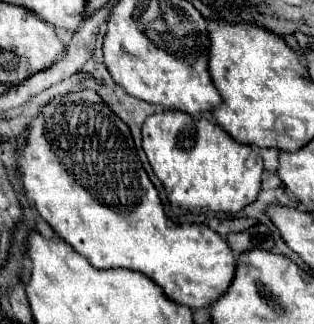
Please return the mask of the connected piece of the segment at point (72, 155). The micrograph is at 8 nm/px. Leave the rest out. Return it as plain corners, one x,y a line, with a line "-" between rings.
92,89
72,91
54,97
36,117
32,117
24,143
16,151
18,173
24,185
24,195
36,205
36,211
50,227
72,245
96,269
124,267
144,273
162,287
168,299
186,307
206,307
222,295
232,277
236,255
226,245
224,237
208,225
174,223
166,217
158,189
148,179
128,125
102,101

